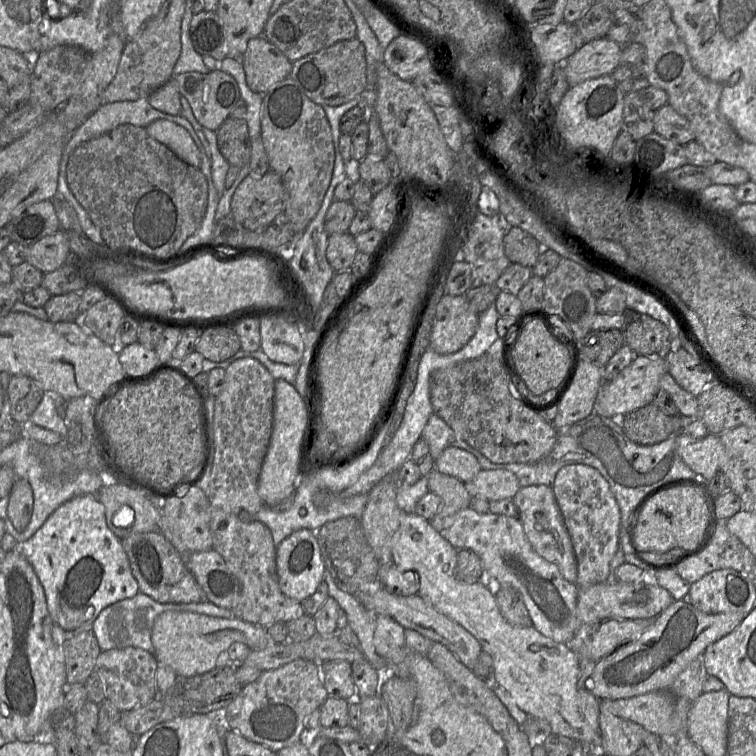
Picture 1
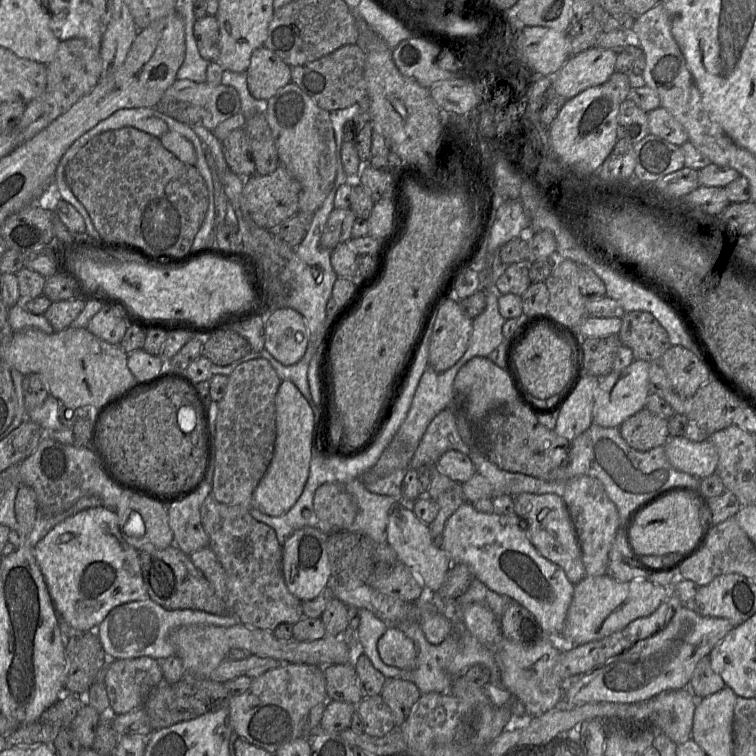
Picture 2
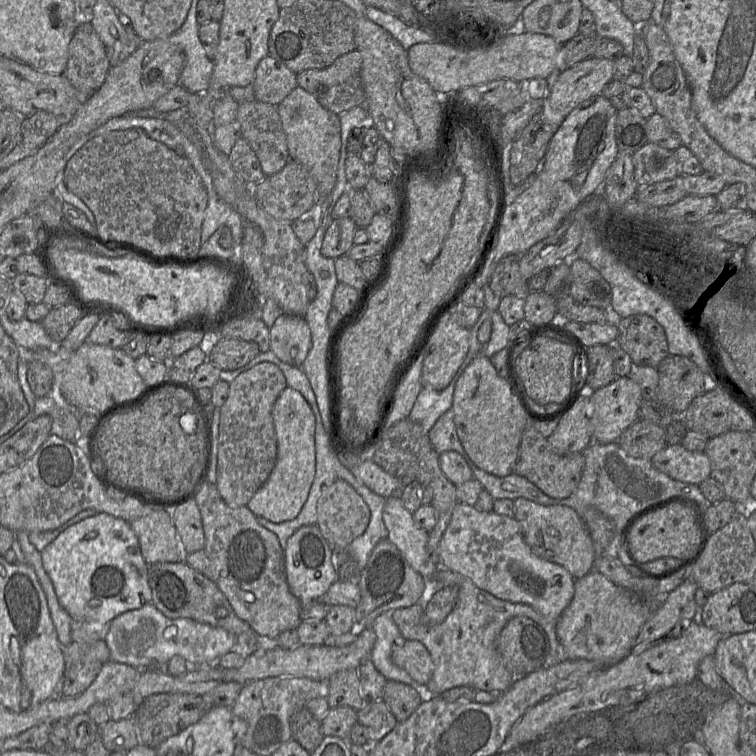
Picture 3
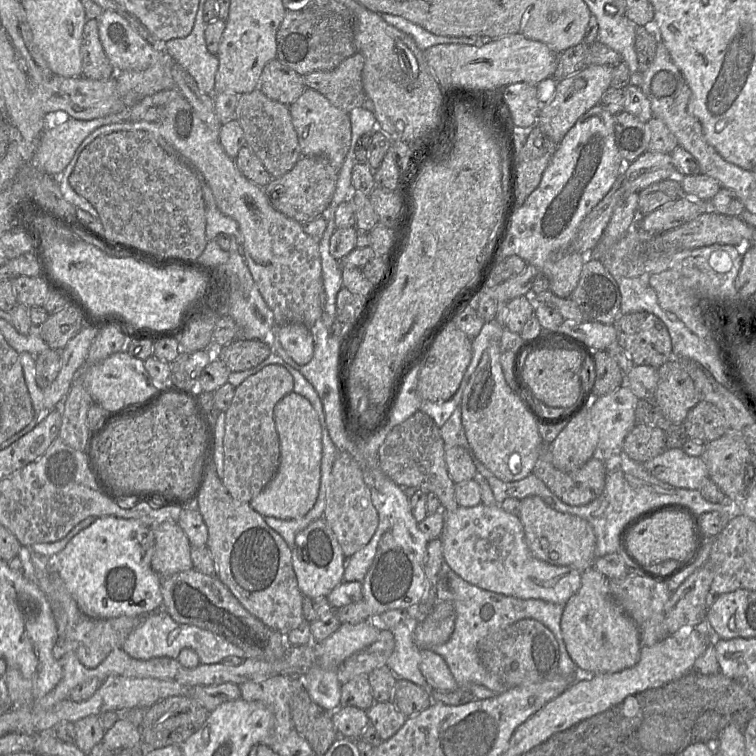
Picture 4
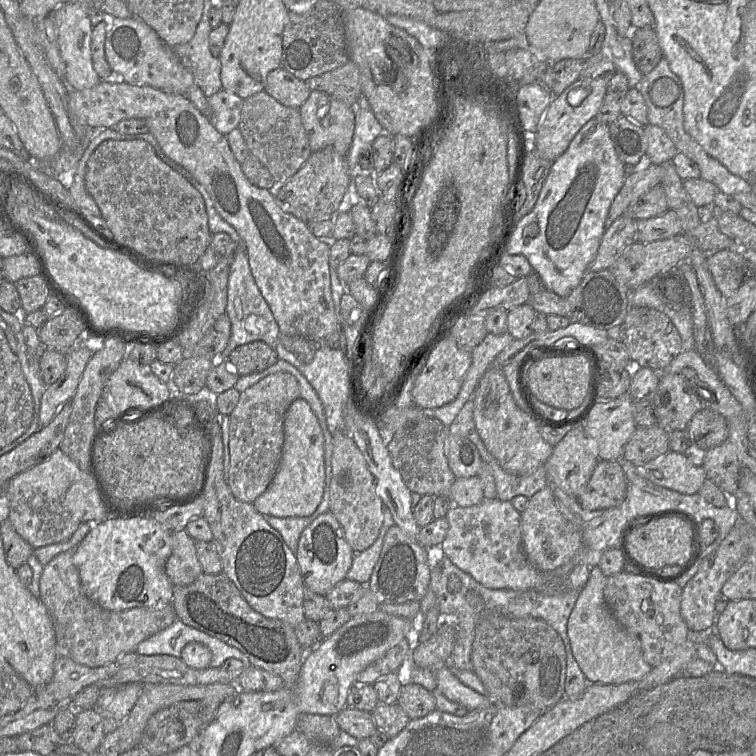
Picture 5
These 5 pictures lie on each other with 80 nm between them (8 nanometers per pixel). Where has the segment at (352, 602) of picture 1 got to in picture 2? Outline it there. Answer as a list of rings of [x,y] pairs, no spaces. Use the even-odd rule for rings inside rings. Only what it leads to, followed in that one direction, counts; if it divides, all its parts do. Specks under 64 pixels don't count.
[[[358,609],[357,614],[359,616],[359,625],[355,631],[357,650],[365,655],[386,679],[407,679],[410,674],[409,670],[385,664],[378,653],[378,640],[385,633],[389,624],[376,617],[367,609]]]

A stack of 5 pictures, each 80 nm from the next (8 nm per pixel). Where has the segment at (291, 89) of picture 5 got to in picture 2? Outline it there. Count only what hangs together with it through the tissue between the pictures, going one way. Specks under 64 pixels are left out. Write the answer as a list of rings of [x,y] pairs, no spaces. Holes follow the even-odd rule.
[[[265,46],[253,51],[246,70],[248,89],[259,100],[269,100],[291,82],[291,67]]]

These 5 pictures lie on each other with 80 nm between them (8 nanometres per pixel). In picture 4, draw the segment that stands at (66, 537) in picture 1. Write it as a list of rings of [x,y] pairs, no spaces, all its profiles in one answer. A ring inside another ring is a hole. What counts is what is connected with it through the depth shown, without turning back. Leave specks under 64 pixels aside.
[[[105,516],[96,518],[87,528],[77,533],[67,545],[57,554],[51,556],[49,569],[56,571],[67,590],[76,601],[79,609],[87,616],[99,619],[117,618],[120,616],[144,616],[159,609],[162,609],[163,597],[161,593],[161,577],[151,568],[151,559],[155,551],[155,537],[151,528],[137,520],[117,518],[115,516]]]

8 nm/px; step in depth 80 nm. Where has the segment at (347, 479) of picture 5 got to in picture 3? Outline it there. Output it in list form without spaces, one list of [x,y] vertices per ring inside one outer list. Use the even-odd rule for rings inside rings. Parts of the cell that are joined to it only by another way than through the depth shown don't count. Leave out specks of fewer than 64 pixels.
[[[337,480],[327,487],[317,501],[317,526],[333,553],[345,552],[365,532],[370,515],[370,509],[363,498],[344,480]]]

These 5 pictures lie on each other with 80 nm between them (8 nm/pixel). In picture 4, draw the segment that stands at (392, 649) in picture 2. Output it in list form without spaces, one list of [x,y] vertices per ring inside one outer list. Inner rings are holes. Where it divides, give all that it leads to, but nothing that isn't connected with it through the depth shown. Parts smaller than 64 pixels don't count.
[[[420,650],[420,671],[430,690],[455,691],[458,685],[445,660],[431,650]]]

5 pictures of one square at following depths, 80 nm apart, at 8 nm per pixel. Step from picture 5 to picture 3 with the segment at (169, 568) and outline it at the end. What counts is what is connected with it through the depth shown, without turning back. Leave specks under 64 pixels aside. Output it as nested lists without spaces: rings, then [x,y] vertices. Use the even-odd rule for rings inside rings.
[[[152,509],[148,515],[128,523],[138,538],[141,554],[147,564],[186,563],[188,553],[174,526],[171,511]]]

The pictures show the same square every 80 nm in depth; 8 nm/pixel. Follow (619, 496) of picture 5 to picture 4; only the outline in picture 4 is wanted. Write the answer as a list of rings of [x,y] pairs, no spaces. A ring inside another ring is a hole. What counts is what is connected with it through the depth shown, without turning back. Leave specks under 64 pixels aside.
[[[544,444],[532,474],[542,480],[563,502],[581,506],[601,495],[605,486],[606,470],[603,459],[594,456],[579,469],[562,472],[553,465],[550,447]]]

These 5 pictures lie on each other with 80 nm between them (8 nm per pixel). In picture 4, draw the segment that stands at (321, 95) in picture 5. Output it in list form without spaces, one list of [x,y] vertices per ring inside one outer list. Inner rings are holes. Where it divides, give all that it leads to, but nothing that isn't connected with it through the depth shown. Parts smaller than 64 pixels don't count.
[[[310,88],[289,105],[289,111],[303,157],[326,156],[333,168],[339,172],[351,142],[349,114],[338,109],[321,93]]]

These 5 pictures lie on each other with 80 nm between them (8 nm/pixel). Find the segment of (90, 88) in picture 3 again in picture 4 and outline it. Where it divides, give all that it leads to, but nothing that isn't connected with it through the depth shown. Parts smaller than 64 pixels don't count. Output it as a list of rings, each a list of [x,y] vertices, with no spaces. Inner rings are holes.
[[[88,20],[81,42],[82,75],[86,79],[106,81],[115,75],[99,37],[97,20]]]

